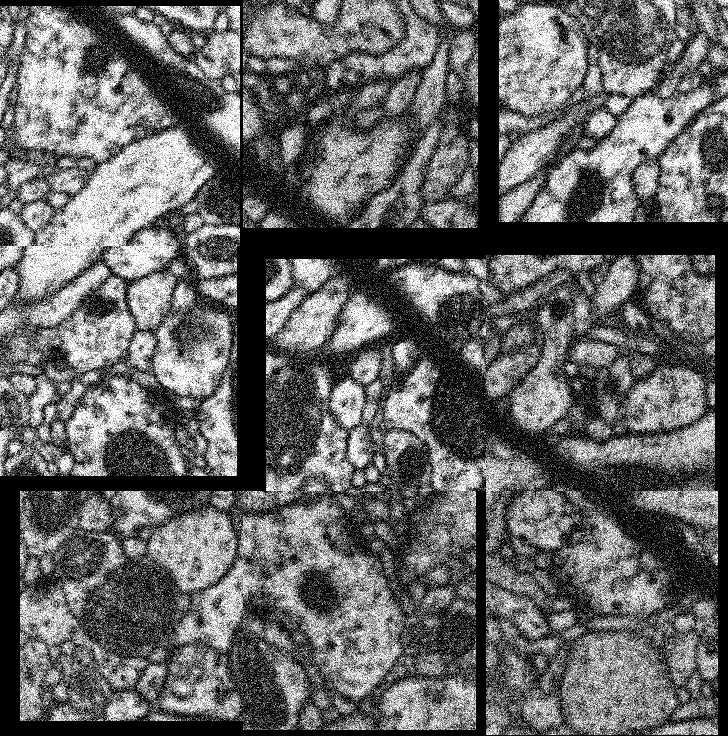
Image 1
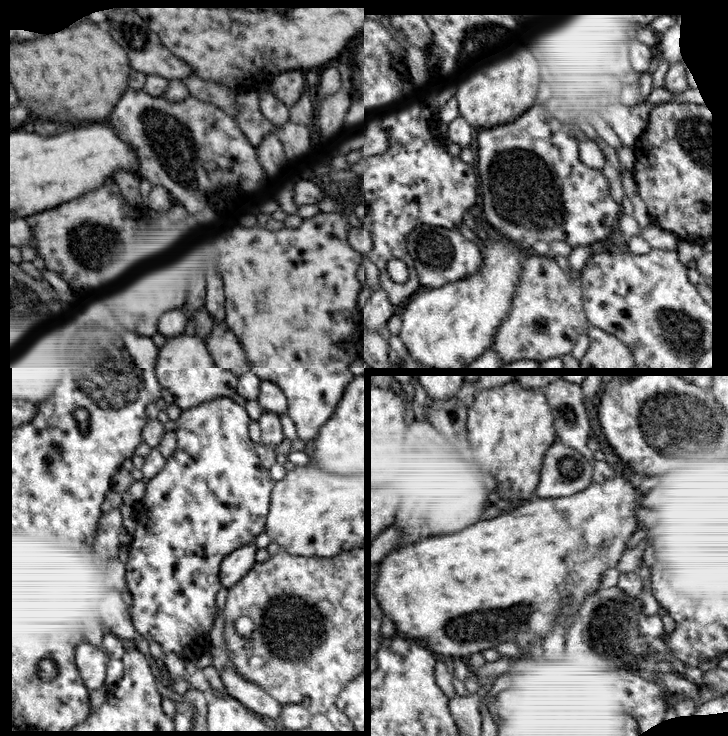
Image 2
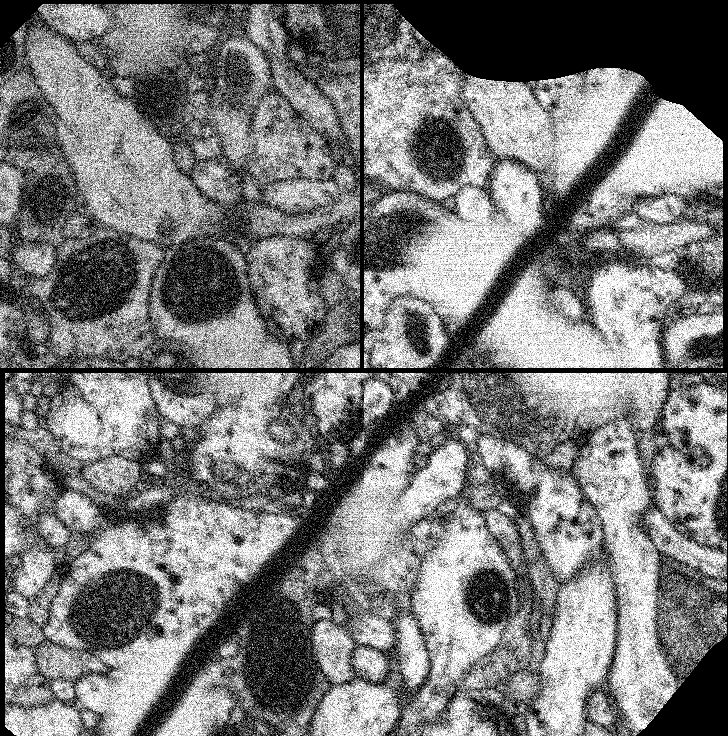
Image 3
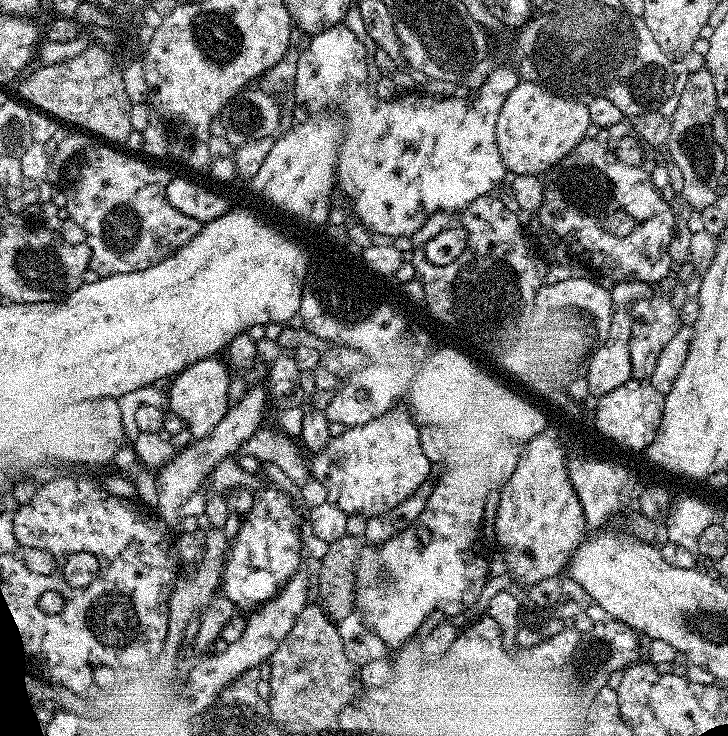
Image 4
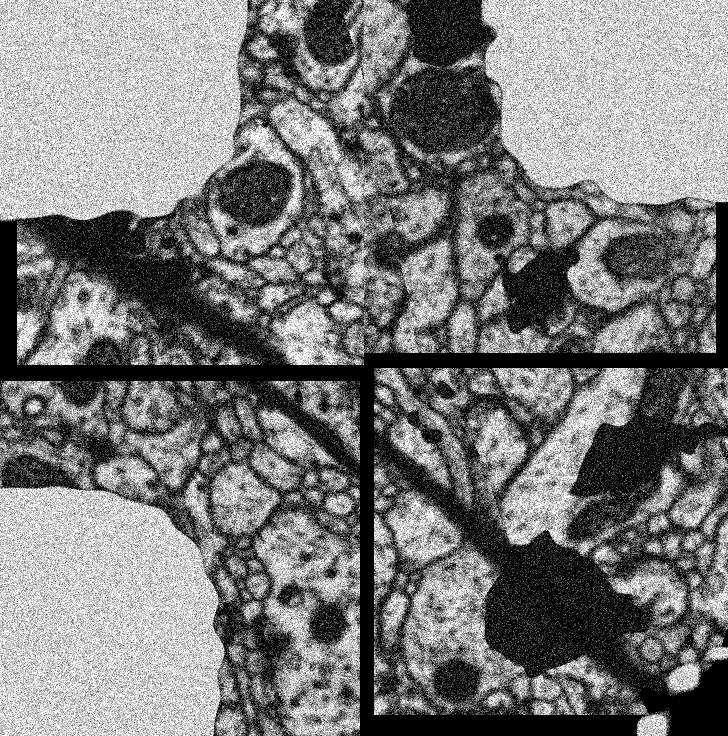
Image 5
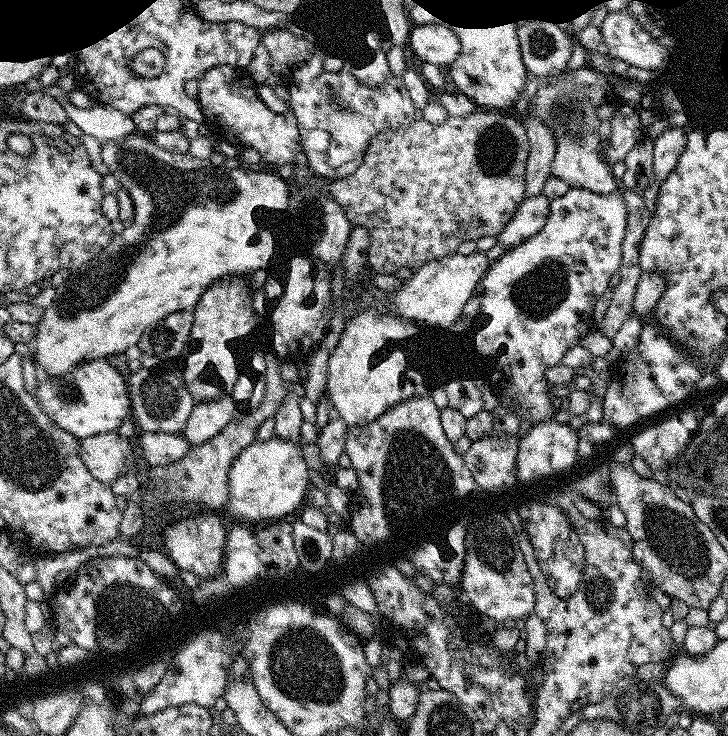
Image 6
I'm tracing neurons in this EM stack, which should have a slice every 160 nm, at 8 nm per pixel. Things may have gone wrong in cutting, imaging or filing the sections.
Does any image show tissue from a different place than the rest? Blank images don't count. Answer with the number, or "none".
3

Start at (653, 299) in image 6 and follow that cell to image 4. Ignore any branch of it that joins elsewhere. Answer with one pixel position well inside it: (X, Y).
(177, 481)

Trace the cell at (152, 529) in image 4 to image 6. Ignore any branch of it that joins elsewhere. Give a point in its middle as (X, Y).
(707, 234)

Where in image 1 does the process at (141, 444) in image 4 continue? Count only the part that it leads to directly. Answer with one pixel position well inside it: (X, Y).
(584, 352)

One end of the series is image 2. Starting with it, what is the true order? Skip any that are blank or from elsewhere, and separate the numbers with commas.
2, 5, 6, 1, 4

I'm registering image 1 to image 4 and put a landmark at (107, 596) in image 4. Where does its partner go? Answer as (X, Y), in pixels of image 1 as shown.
(720, 188)

